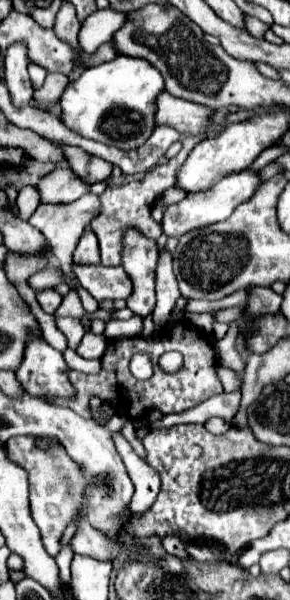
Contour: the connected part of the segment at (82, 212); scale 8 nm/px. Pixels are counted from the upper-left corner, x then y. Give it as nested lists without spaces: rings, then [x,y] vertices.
[[[84,194],[84,198],[78,198],[76,202],[70,202],[66,206],[60,206],[60,204],[56,204],[56,206],[40,204],[36,208],[36,212],[32,214],[32,218],[28,220],[34,228],[38,228],[46,236],[54,256],[62,262],[64,274],[68,274],[76,284],[78,284],[78,278],[72,272],[72,252],[74,252],[80,236],[84,234],[84,230],[90,226],[90,222],[96,218],[98,212],[100,212],[100,198],[96,194]]]

